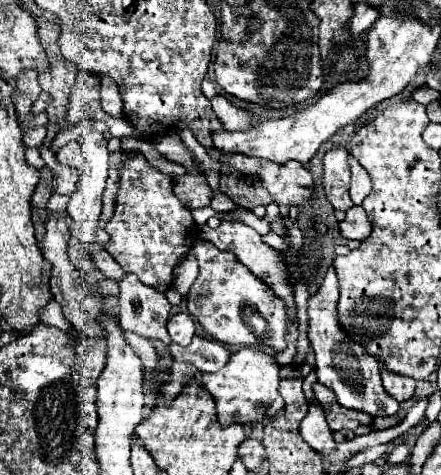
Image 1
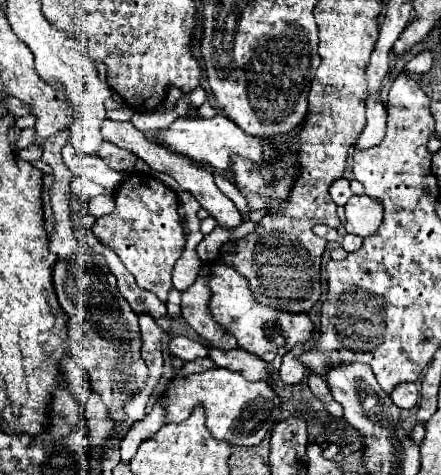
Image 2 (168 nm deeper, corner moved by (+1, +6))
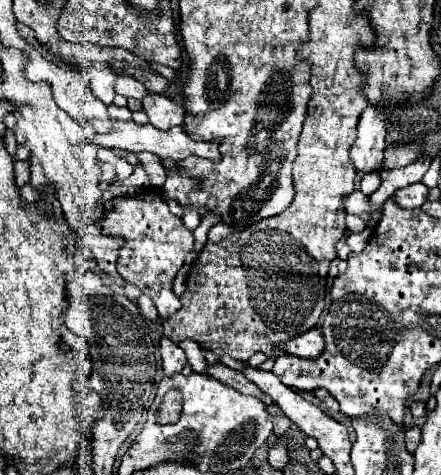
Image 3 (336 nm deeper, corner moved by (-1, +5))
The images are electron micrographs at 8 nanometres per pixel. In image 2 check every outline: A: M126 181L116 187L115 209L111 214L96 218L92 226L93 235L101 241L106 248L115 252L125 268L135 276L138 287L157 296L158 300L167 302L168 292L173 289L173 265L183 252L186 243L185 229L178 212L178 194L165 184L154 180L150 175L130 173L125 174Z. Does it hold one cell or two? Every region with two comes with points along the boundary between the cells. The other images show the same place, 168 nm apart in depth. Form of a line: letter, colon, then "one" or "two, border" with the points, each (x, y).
A: one

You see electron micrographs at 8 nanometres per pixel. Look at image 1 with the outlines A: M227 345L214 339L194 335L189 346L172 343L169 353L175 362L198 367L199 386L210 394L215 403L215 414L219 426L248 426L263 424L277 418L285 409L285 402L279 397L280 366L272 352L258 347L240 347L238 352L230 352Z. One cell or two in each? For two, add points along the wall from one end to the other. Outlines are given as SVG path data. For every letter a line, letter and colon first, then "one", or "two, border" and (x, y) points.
A: two, border (233, 353), (229, 360), (216, 371), (200, 373)

